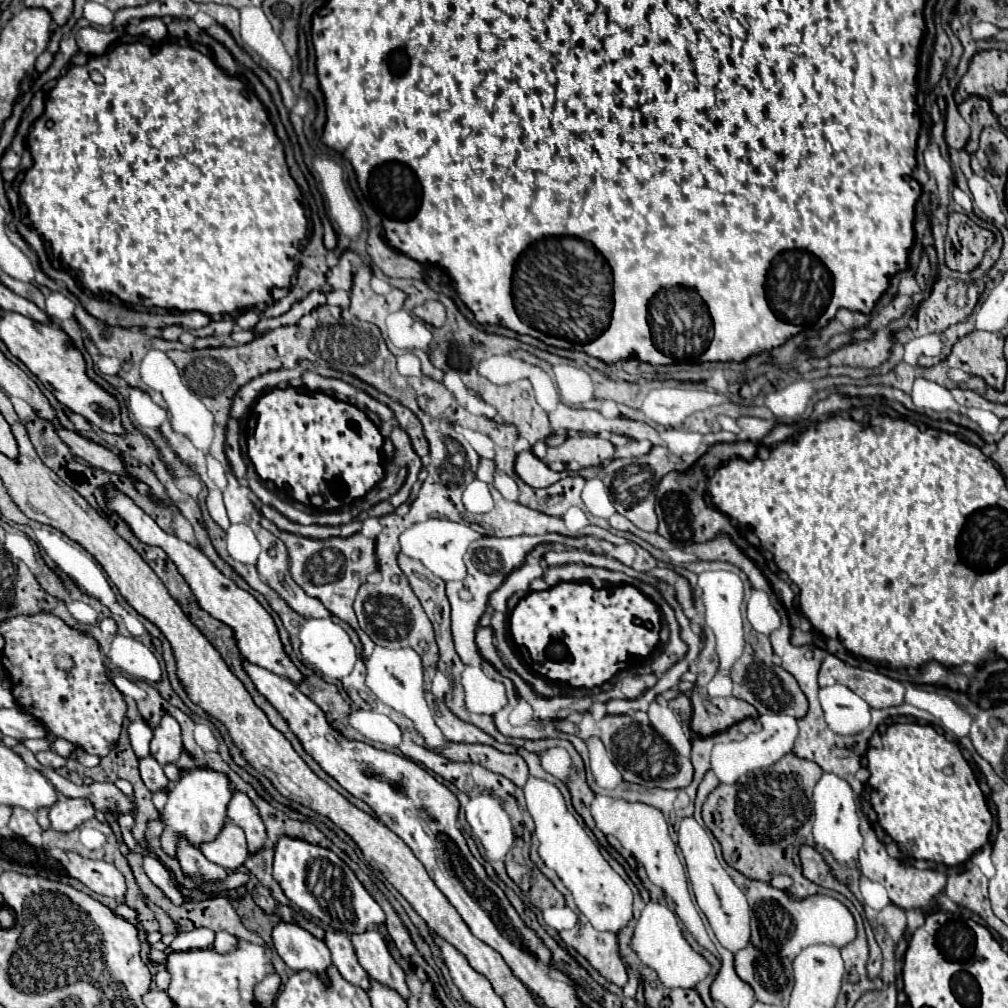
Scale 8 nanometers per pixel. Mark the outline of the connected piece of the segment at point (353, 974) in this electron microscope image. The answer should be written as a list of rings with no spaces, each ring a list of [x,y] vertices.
[[[329,928],[325,932],[325,944],[327,948],[331,950],[331,956],[333,956],[333,964],[337,966],[337,970],[341,972],[341,976],[355,984],[355,986],[361,986],[361,988],[369,988],[369,976],[367,972],[359,966],[357,962],[357,956],[355,956],[355,950],[347,938],[345,932],[337,932],[333,928]]]

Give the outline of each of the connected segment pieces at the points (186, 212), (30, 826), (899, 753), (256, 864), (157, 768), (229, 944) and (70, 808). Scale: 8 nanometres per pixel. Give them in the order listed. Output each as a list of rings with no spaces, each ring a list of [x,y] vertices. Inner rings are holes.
[[[153,42],[149,46],[145,44],[121,44],[117,46],[115,50],[111,50],[109,54],[105,56],[95,56],[87,62],[87,66],[71,66],[69,72],[65,76],[61,76],[55,84],[55,88],[49,92],[47,96],[47,102],[45,102],[45,112],[35,120],[31,132],[29,132],[29,138],[27,138],[27,144],[29,144],[29,152],[33,156],[33,168],[29,168],[25,172],[25,178],[23,178],[23,184],[19,188],[19,194],[23,198],[23,202],[27,204],[29,208],[29,220],[33,224],[33,228],[45,238],[51,242],[51,248],[53,248],[53,254],[61,260],[61,266],[65,272],[69,272],[79,284],[83,284],[85,288],[89,288],[93,294],[97,296],[105,296],[105,294],[115,294],[119,300],[127,300],[127,302],[133,302],[133,304],[143,304],[143,306],[157,306],[157,308],[177,308],[179,312],[191,312],[191,310],[199,310],[207,316],[213,316],[213,314],[235,314],[239,312],[241,308],[251,308],[255,306],[257,302],[265,302],[265,304],[271,304],[273,302],[273,288],[289,288],[291,286],[291,278],[297,270],[297,264],[295,264],[295,256],[299,254],[299,246],[297,246],[297,224],[299,226],[305,226],[305,214],[303,214],[303,206],[301,206],[301,190],[297,186],[297,182],[291,178],[289,174],[289,166],[287,166],[287,160],[285,160],[285,152],[283,152],[283,144],[281,140],[277,138],[275,134],[275,128],[261,104],[261,100],[257,98],[257,94],[243,82],[239,80],[237,76],[229,76],[225,70],[221,70],[213,58],[201,54],[199,50],[191,48],[191,46],[179,46],[175,42]],[[95,68],[97,72],[103,74],[105,82],[103,84],[95,84],[91,78],[89,78],[89,70]]]
[[[13,808],[13,816],[9,820],[9,830],[15,836],[27,838],[31,832],[41,832],[41,826],[33,812],[29,812],[25,808]]]
[[[897,722],[891,724],[881,736],[881,746],[869,748],[865,756],[867,768],[871,772],[869,786],[877,788],[877,792],[871,794],[871,804],[877,812],[879,824],[885,828],[887,834],[891,834],[895,842],[899,842],[899,848],[905,854],[911,854],[913,858],[941,862],[945,866],[957,866],[969,860],[989,842],[993,816],[977,784],[973,768],[963,758],[957,742],[947,740],[931,724]]]
[[[265,846],[265,848],[261,848],[261,852],[257,852],[257,856],[247,856],[247,860],[245,860],[243,866],[249,872],[253,872],[263,886],[267,886],[271,890],[273,898],[279,904],[289,904],[291,906],[291,902],[287,900],[287,896],[281,892],[281,886],[271,876],[271,864],[273,864],[273,850]]]
[[[153,756],[139,758],[139,772],[141,772],[141,778],[143,778],[145,786],[151,792],[159,792],[159,790],[169,788],[169,780],[163,772],[163,766],[157,764],[157,760],[153,760]]]
[[[217,932],[213,948],[215,952],[233,952],[233,948],[237,948],[237,938],[229,932]]]
[[[67,798],[65,802],[57,802],[51,808],[49,820],[51,820],[51,828],[55,828],[59,832],[69,832],[69,830],[77,828],[81,822],[87,822],[93,816],[95,816],[95,808],[89,800]]]

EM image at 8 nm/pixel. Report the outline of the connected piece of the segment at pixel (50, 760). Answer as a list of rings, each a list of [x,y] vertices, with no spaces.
[[[47,750],[47,752],[37,752],[35,756],[37,756],[37,760],[39,760],[39,764],[41,764],[41,766],[53,768],[53,770],[63,768],[63,766],[67,764],[67,760],[65,760],[63,756],[59,756],[57,752],[53,752],[53,750]]]

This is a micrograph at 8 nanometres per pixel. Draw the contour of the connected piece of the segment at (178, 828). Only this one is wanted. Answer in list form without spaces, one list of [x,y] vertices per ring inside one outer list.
[[[195,768],[195,770],[185,770],[179,778],[177,784],[169,790],[169,800],[163,810],[163,820],[165,820],[165,830],[161,834],[161,846],[167,854],[175,856],[175,842],[177,836],[185,836],[191,844],[199,846],[201,842],[213,840],[223,824],[227,822],[225,808],[227,802],[233,796],[233,788],[229,778],[223,772],[211,770],[211,768]]]

